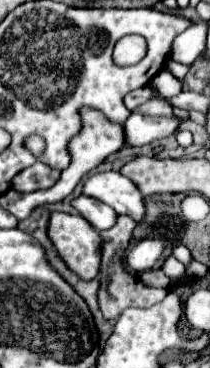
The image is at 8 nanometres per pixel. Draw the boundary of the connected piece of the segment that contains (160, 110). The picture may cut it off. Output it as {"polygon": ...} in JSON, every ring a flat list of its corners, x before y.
{"polygon":[[155,91,155,99,151,99,151,101,147,101,147,103,143,103,141,107,139,107,139,113,141,115,155,115,155,117,171,117,173,115,173,109,171,109,171,105,167,105,165,101,163,101,163,97]]}

